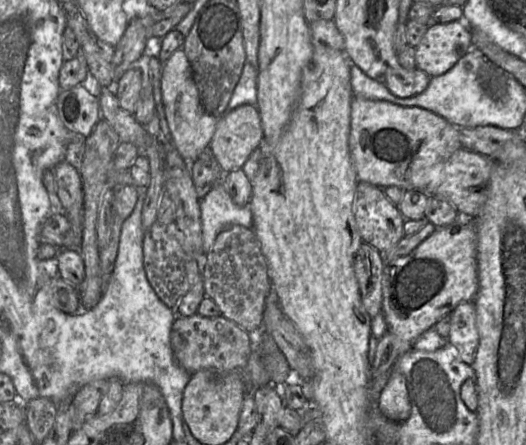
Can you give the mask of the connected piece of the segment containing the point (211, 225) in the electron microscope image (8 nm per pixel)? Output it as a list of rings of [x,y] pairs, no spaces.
[[[223,180],[217,182],[200,202],[204,256],[209,253],[217,236],[227,225],[253,227],[250,205],[235,204]]]

